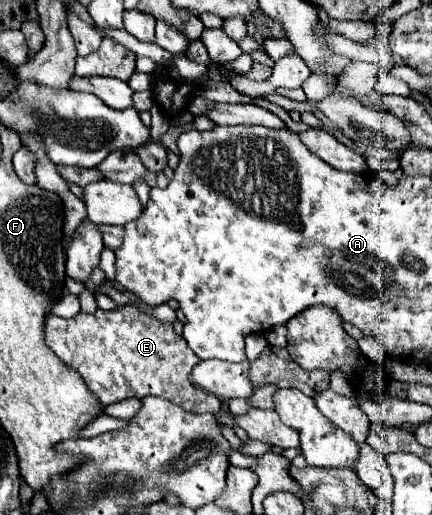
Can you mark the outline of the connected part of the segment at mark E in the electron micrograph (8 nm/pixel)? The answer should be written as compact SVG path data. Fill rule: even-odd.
M123 306L111 312L97 308L93 314L79 312L75 318L47 316L45 342L59 356L59 360L81 374L89 390L103 404L115 404L127 398L159 396L187 412L217 414L221 402L197 388L189 374L199 358L189 350L187 342L173 332L171 324L143 316L135 306Z

